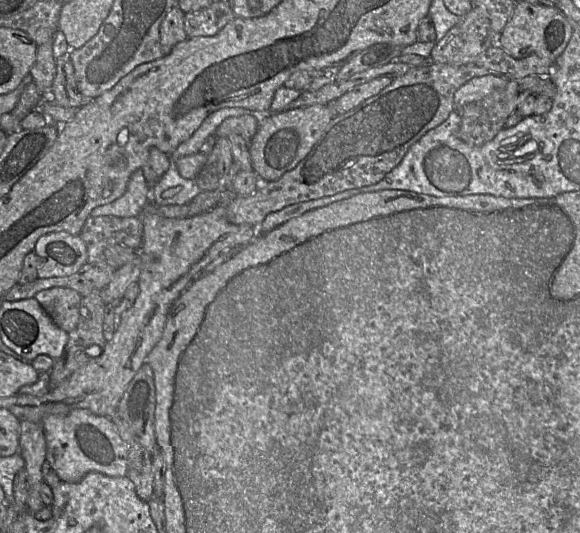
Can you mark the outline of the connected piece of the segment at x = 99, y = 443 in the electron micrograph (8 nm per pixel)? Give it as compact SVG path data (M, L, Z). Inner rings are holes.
M75 409L66 416L48 415L41 425L46 440L46 462L62 482L78 483L90 472L110 477L127 475L128 448L110 418Z

